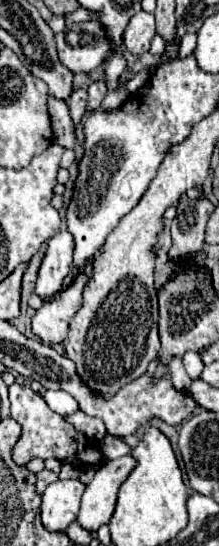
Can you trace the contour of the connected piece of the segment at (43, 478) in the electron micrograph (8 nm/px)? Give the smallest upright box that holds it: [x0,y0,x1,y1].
[37,470,57,494]

